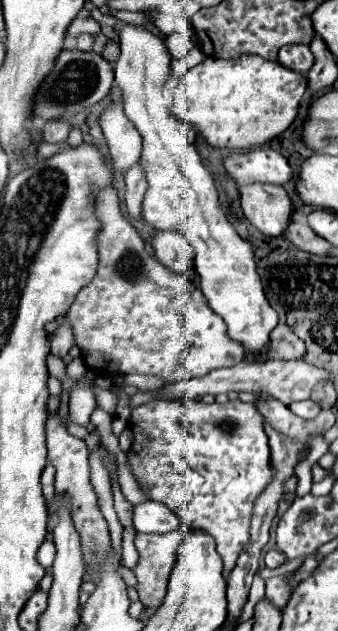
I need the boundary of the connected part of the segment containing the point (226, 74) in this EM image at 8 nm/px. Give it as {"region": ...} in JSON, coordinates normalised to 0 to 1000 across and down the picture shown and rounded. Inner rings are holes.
{"region":[[[728,84],[698,94],[609,90],[521,132],[509,182],[580,198],[627,233],[734,239],[811,220],[870,192],[905,138],[905,119],[828,103],[828,97]]]}

